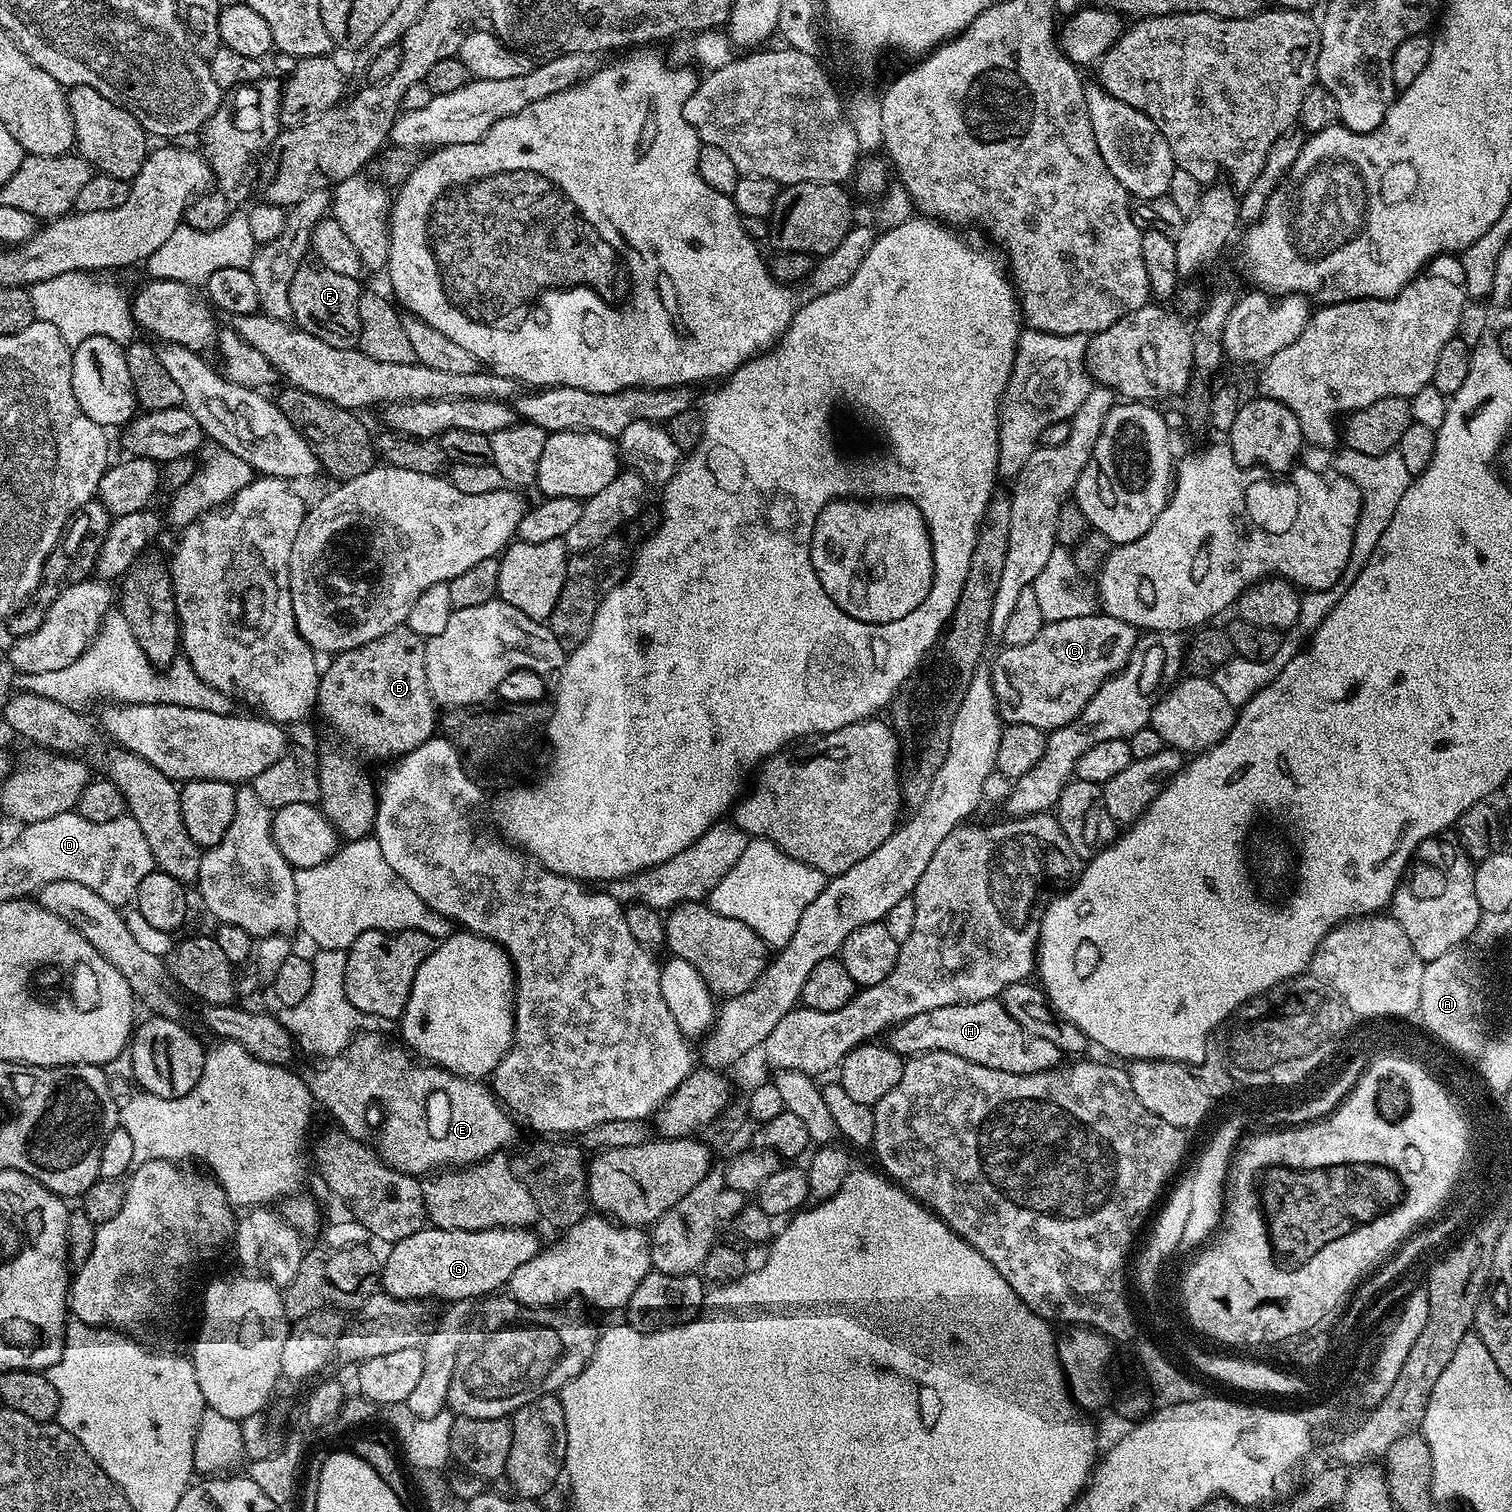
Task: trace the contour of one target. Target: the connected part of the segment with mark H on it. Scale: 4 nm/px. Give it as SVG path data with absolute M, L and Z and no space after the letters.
M999 999L926 1010L926 1014L918 1014L895 1025L887 1033L886 1044L902 1058L918 1056L922 1052L949 1052L958 1054L958 1058L978 1062L978 1066L990 1066L994 1070L1023 1076L1046 1073L1062 1060L1054 1042L1046 1042L1046 1038L1025 1032L1014 1018L1010 1018Z

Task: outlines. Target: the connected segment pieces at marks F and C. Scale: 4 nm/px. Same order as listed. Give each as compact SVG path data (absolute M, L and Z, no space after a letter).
M316 262L301 264L294 282L290 282L290 306L292 320L303 332L330 342L330 346L355 348L360 343L360 319L358 302L362 291L361 281L321 267Z
M1093 614L1082 618L1066 618L1066 622L1045 623L1044 628L1026 646L1001 647L996 661L990 667L992 698L996 701L996 713L1005 725L1021 724L1040 728L1046 734L1053 728L1061 728L1076 720L1101 685L1116 672L1121 672L1136 645L1138 632L1118 618L1107 614Z

